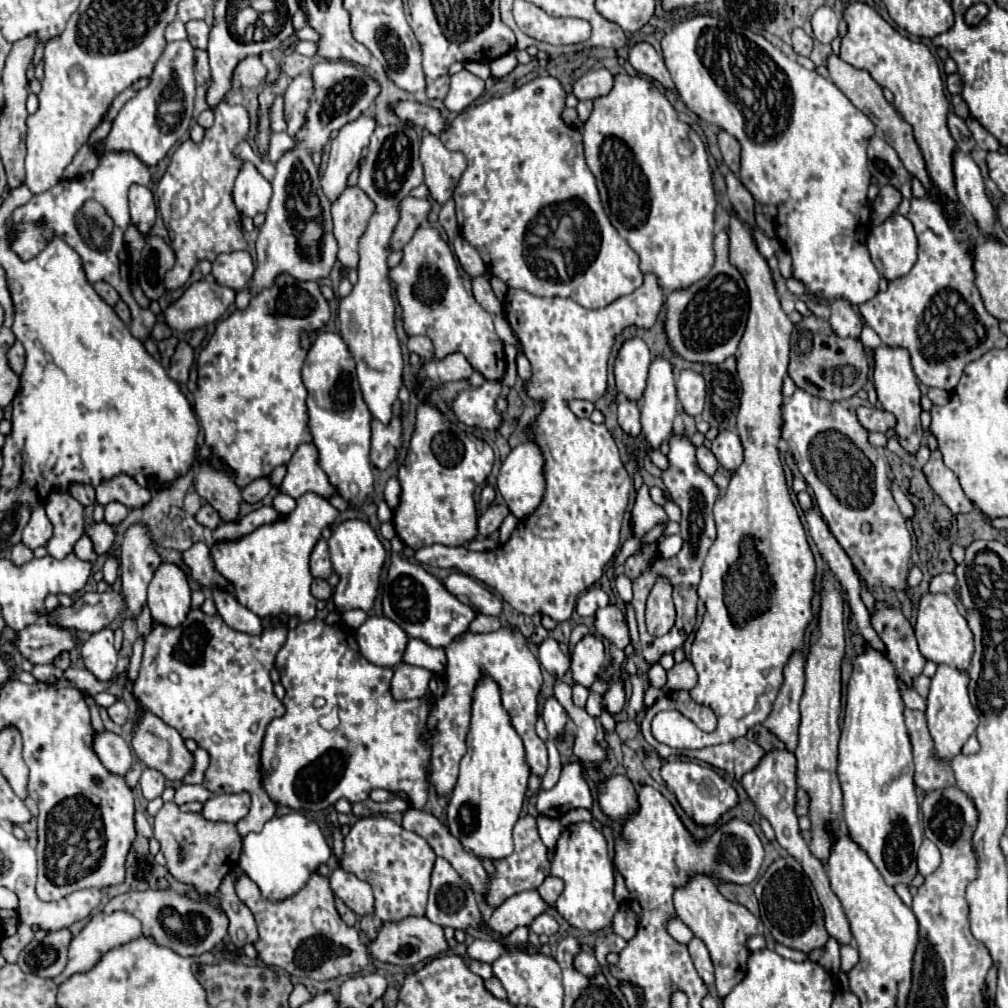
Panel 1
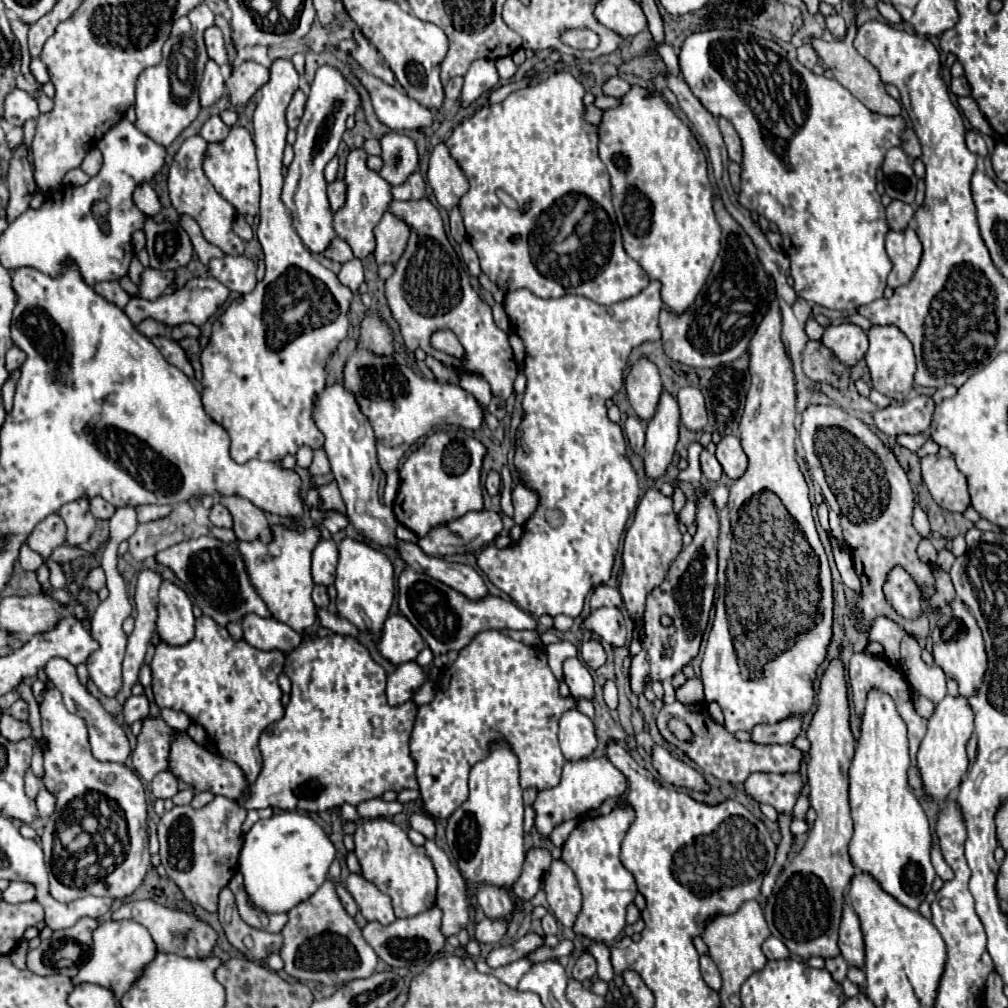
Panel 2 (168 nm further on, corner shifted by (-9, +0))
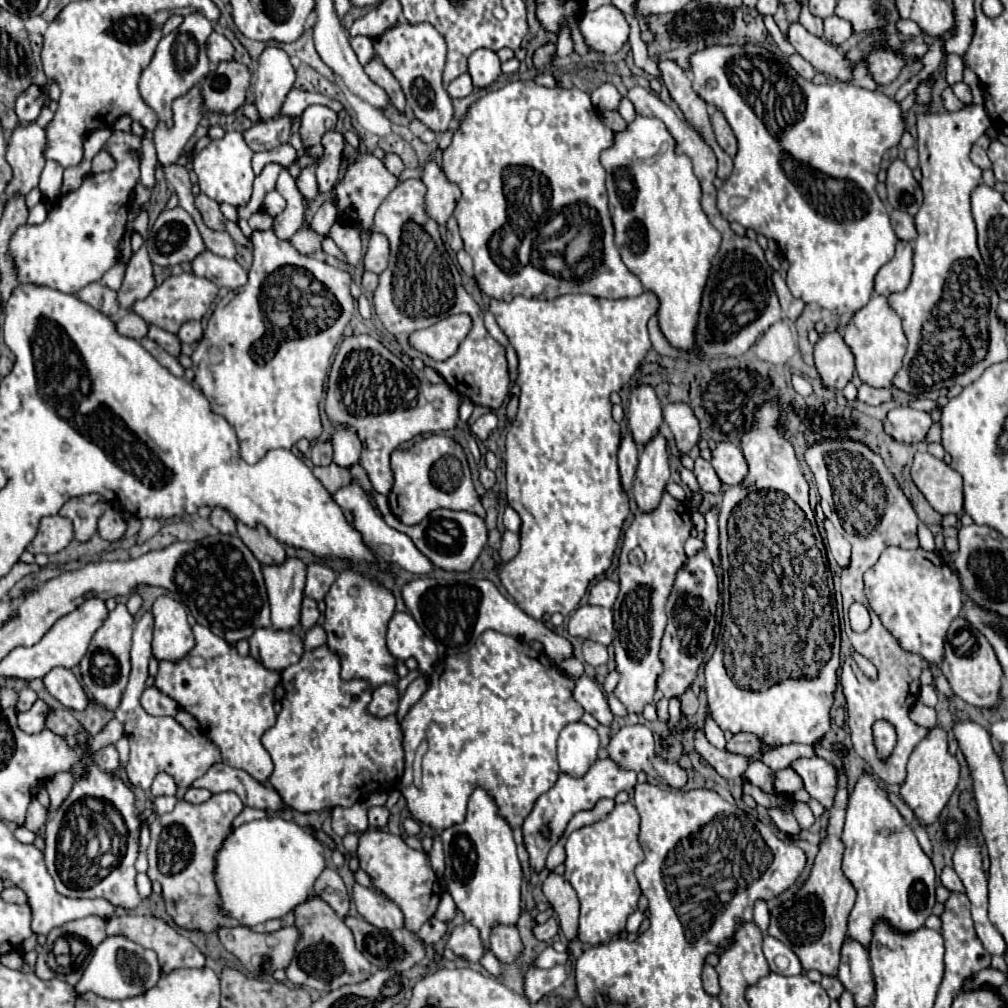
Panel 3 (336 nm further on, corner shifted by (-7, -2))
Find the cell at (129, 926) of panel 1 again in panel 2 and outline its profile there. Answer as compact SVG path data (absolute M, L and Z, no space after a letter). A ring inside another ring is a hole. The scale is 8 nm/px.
M104 920L94 930L92 940L94 940L92 958L80 968L80 972L72 978L72 982L100 984L112 988L116 996L122 996L130 988L130 984L140 976L144 964L148 964L148 960L152 960L152 956L156 954L156 944L150 932L134 920Z

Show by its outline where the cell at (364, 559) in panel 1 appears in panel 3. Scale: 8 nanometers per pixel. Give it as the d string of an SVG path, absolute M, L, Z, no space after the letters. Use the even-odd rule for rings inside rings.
M344 570L326 594L324 602L326 612L322 628L328 636L326 646L340 658L340 678L366 680L372 688L378 688L382 684L396 684L396 658L386 648L386 626L394 614L392 592L352 570Z

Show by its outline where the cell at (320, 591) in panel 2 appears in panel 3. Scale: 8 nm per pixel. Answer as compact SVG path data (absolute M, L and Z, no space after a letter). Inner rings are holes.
M304 598L302 602L302 614L300 614L300 626L302 630L310 630L320 618L320 612L318 612L318 606L312 598Z

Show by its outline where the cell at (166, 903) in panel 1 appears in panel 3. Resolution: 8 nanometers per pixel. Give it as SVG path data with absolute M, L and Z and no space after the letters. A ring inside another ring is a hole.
M134 914L112 916L110 920L106 920L106 934L108 936L124 936L144 948L152 948L158 954L162 974L182 968L182 958L184 958L184 968L202 968L204 960L206 960L188 938L184 938L174 928L170 928L166 922L162 922L160 918L154 918L154 916L134 916Z

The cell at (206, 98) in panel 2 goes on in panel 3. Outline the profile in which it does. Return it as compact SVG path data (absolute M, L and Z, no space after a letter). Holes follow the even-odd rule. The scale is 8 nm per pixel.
M194 86L184 96L172 102L172 126L166 128L164 122L158 122L154 128L152 140L160 164L174 164L180 158L200 118L202 118L202 98L198 94L198 88Z

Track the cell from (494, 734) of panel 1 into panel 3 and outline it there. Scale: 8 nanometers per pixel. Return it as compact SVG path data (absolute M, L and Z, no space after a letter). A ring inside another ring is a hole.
M478 788L470 796L466 820L458 826L444 830L444 856L446 870L444 880L448 882L448 892L454 898L456 908L464 914L466 922L480 930L484 948L490 948L490 930L498 924L512 926L520 916L520 884L522 868L516 854L516 842L512 838L512 828L504 818L498 818L498 808L486 790Z

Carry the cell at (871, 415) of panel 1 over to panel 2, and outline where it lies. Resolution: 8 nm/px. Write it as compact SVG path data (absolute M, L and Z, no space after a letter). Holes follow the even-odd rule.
M914 396L904 404L892 404L872 414L874 424L886 436L898 434L922 434L928 430L934 412L934 400L930 396Z

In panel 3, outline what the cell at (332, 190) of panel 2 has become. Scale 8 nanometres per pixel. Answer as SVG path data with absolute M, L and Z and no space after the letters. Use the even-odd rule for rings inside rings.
M324 202L324 204L318 208L318 212L314 214L314 218L312 218L312 222L310 222L310 230L316 232L316 234L320 234L320 236L324 236L324 234L330 232L332 224L336 222L336 218L338 218L336 206L330 204L330 202Z

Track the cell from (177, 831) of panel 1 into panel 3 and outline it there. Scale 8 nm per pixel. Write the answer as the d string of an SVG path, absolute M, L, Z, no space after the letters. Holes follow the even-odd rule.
M214 794L208 802L190 804L178 800L172 812L158 816L150 824L150 848L148 848L148 876L162 884L162 896L166 912L176 926L186 930L198 930L204 934L220 928L236 926L232 918L218 914L218 892L214 886L214 854L222 846L226 834L232 830L232 820L242 810L242 800L236 794Z

